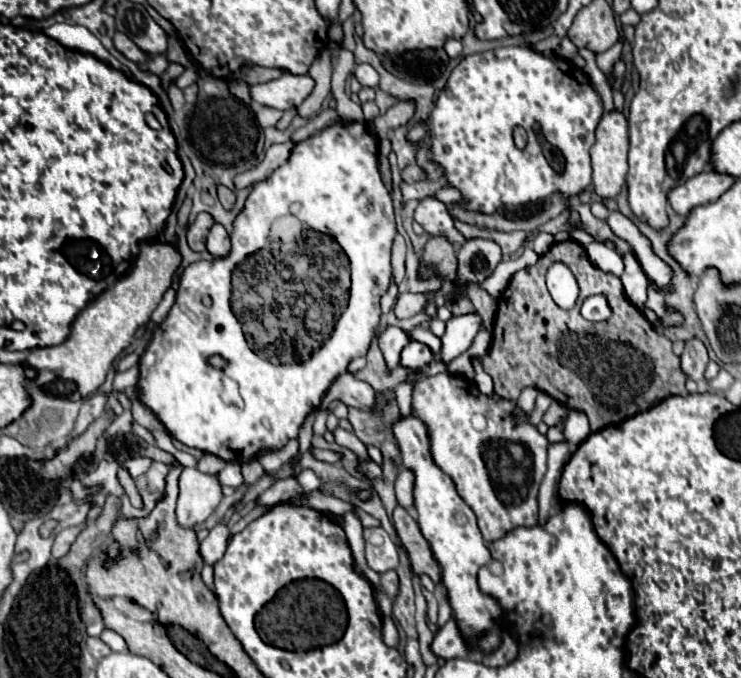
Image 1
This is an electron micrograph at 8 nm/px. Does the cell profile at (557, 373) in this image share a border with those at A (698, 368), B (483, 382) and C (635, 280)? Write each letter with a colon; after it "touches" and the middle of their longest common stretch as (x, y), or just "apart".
A: touches (682, 370)
B: touches (488, 374)
C: touches (626, 296)

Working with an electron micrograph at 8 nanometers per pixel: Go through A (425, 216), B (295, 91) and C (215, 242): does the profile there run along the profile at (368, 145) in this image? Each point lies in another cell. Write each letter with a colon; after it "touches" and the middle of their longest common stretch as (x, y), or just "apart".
A: apart
B: apart
C: touches (229, 250)

